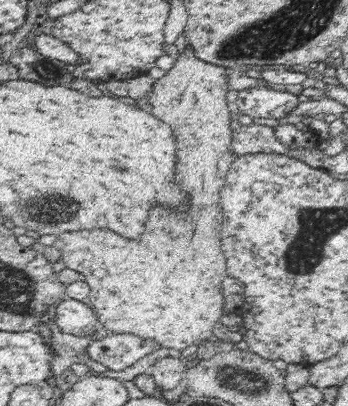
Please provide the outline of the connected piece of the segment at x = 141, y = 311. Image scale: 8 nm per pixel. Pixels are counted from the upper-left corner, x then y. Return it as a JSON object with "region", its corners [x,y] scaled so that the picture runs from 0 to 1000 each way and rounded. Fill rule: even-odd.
{"region":[[[537,111],[532,123],[514,131],[497,165],[468,190],[445,197],[414,254],[428,276],[440,276],[443,288],[474,296],[486,310],[497,310],[509,330],[503,340],[514,399],[503,419],[503,448],[543,473],[537,527],[503,527],[491,517],[440,512],[428,522],[417,571],[394,591],[365,591],[330,571],[259,564],[181,571],[155,596],[155,606],[178,626],[172,640],[193,660],[233,670],[241,692],[256,702],[259,722],[247,744],[273,766],[282,798],[293,798],[313,823],[385,823],[402,833],[443,837],[468,860],[523,865],[552,845],[583,842],[583,835],[606,823],[609,803],[641,778],[644,729],[635,700],[652,675],[647,635],[624,591],[624,537],[635,537],[629,478],[664,401],[681,387],[664,369],[667,330],[675,323],[664,318],[664,298],[672,283],[658,273],[647,239],[658,217],[655,177],[644,163],[583,153]]]}

